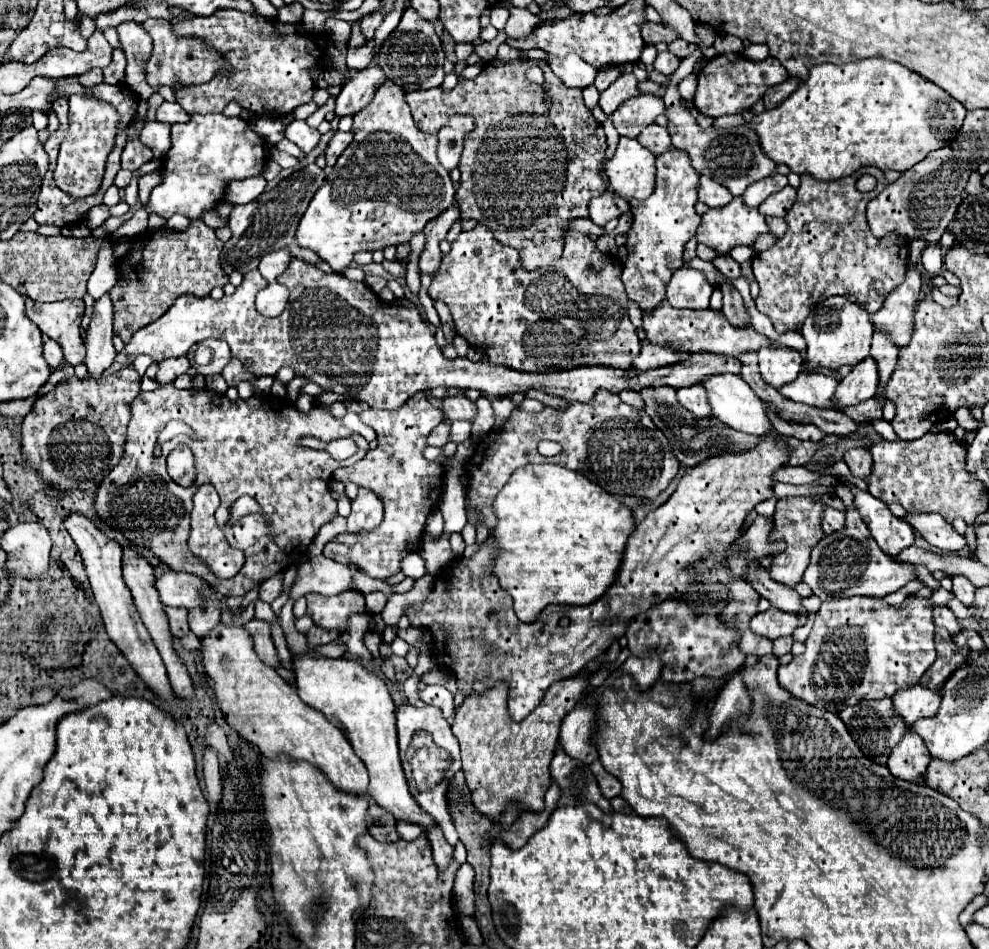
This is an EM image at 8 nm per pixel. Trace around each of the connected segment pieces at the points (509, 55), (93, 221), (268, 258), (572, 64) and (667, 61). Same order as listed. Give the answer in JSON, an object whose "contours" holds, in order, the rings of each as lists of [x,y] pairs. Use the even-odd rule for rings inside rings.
{"contours":[[[[503,43],[503,45],[499,45],[499,49],[497,49],[497,59],[499,61],[513,61],[513,59],[519,59],[523,53],[519,51],[519,49],[513,49],[513,47],[509,47],[507,43]]],[[[95,205],[93,209],[89,209],[89,213],[85,215],[85,225],[89,227],[89,229],[95,229],[95,227],[99,227],[105,219],[109,217],[109,207],[107,205]]],[[[286,248],[267,253],[261,257],[259,271],[267,281],[275,281],[287,270],[291,259],[292,256]]],[[[567,55],[567,57],[549,57],[547,63],[551,65],[553,73],[567,85],[567,87],[587,87],[595,81],[597,69],[589,63],[585,63],[579,55]]],[[[663,51],[655,59],[655,71],[659,71],[659,73],[671,75],[671,73],[675,73],[677,67],[679,67],[679,57],[673,55],[671,51]]]]}

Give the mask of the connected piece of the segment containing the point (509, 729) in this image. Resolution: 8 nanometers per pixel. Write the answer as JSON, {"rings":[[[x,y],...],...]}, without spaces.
{"rings":[[[583,671],[575,677],[563,679],[555,685],[555,689],[549,689],[541,701],[541,705],[529,713],[523,721],[511,721],[509,711],[507,711],[507,683],[497,681],[495,687],[485,689],[485,693],[471,693],[465,697],[465,701],[457,707],[455,711],[455,721],[453,721],[453,733],[461,745],[461,763],[463,763],[463,773],[465,781],[471,789],[473,803],[477,811],[483,811],[485,815],[491,815],[491,819],[497,819],[503,813],[503,807],[507,807],[507,799],[519,799],[523,803],[523,809],[527,811],[543,811],[545,803],[545,791],[551,785],[551,773],[549,773],[549,763],[551,755],[555,753],[557,739],[559,739],[559,727],[563,717],[581,701],[587,685],[589,685],[591,673]]]}

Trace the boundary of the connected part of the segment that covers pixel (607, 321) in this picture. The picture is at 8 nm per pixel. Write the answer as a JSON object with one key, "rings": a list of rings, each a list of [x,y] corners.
{"rings":[[[479,223],[471,231],[461,231],[451,243],[451,251],[443,255],[441,265],[433,275],[429,295],[431,299],[447,303],[457,335],[461,335],[469,345],[483,349],[489,363],[525,373],[549,373],[581,365],[631,369],[633,359],[639,355],[639,337],[627,317],[629,299],[621,283],[619,257],[601,253],[595,241],[585,233],[569,231],[563,241],[563,255],[553,267],[523,271],[519,265],[519,253],[501,245],[491,231]]]}

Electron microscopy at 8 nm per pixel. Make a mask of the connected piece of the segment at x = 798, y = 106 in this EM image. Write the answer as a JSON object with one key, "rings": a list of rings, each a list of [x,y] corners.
{"rings":[[[873,57],[847,65],[815,65],[809,71],[809,79],[803,81],[791,97],[787,97],[779,107],[755,115],[751,125],[759,131],[763,151],[767,151],[775,163],[785,163],[797,175],[813,173],[817,179],[839,179],[855,173],[863,165],[907,171],[929,151],[941,149],[955,139],[963,119],[965,109],[961,103],[947,95],[941,87],[907,71],[899,63],[879,61],[879,57]]]}

